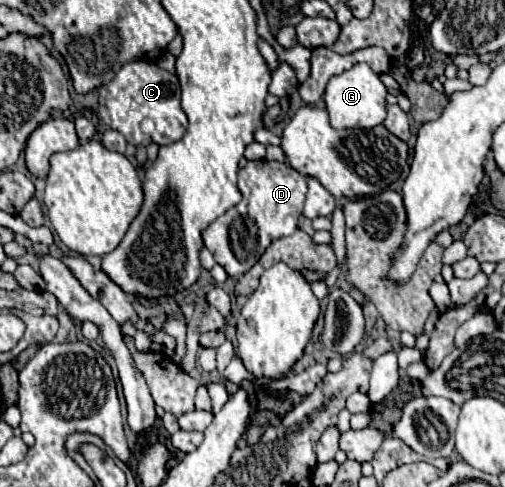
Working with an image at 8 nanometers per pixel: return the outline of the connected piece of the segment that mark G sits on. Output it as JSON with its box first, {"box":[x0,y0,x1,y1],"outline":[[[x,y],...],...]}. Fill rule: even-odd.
{"box":[324,63,386,129],"outline":[[[356,63],[352,69],[334,75],[328,81],[324,101],[326,101],[326,111],[330,115],[330,125],[334,129],[370,129],[380,125],[386,119],[386,87],[380,81],[380,77],[366,65],[366,63]]]}

